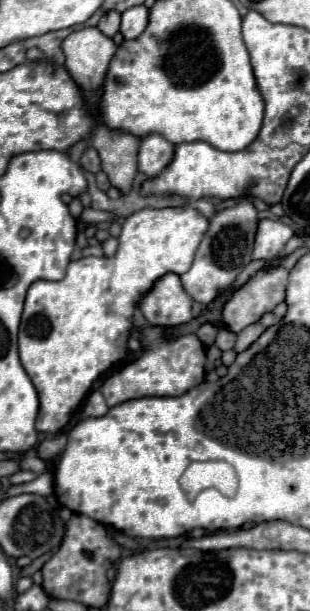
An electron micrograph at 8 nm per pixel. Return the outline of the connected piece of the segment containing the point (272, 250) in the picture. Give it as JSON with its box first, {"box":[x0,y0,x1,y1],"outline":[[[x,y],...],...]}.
{"box":[253,219,293,259],"outline":[[[261,219],[257,237],[255,237],[255,249],[253,259],[273,259],[279,255],[279,251],[285,247],[285,243],[293,237],[293,229],[281,221],[273,219]]]}

